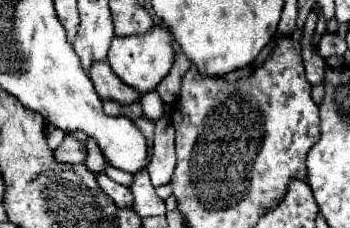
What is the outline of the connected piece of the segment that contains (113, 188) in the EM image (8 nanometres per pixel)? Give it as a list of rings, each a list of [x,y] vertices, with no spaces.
[[[95,173],[95,177],[97,177],[99,187],[101,187],[115,203],[131,203],[131,205],[133,205],[133,195],[131,195],[129,187],[115,183],[115,181],[109,179],[105,173]]]

